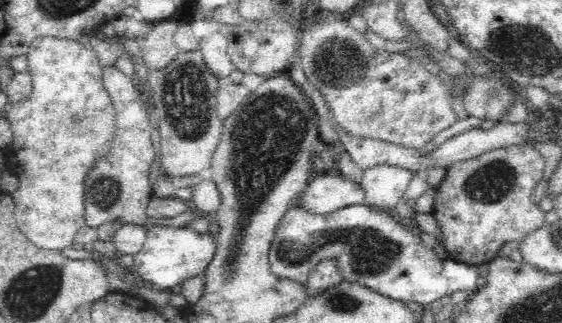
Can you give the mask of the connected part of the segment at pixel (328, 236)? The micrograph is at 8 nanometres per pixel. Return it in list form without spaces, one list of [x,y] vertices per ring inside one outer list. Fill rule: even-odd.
[[[364,203],[341,207],[327,215],[310,213],[304,207],[289,207],[275,229],[268,253],[272,272],[278,278],[305,284],[315,266],[331,258],[337,260],[343,280],[359,282],[395,301],[411,301],[427,307],[445,295],[477,290],[476,265],[440,259],[399,218],[396,207],[386,209]]]

